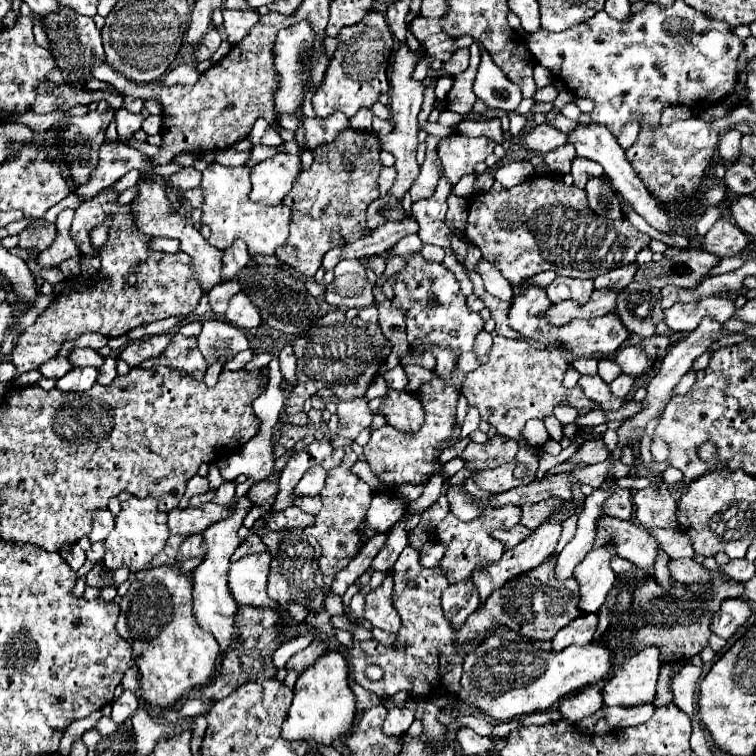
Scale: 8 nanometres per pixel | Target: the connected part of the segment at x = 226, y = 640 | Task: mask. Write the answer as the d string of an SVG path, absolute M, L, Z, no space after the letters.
M243 497L243 499L239 499L239 503L235 503L235 515L229 515L227 519L221 519L219 523L213 523L207 531L203 531L207 553L205 553L203 563L191 573L193 575L193 613L199 621L199 625L209 629L215 635L215 639L221 647L221 655L227 653L231 643L239 645L239 631L235 629L235 615L237 615L239 607L229 593L227 571L231 565L231 561L229 561L231 555L235 553L235 549L241 543L241 539L237 537L237 529L243 525L243 519L247 517L251 507L253 507L253 503L247 497Z

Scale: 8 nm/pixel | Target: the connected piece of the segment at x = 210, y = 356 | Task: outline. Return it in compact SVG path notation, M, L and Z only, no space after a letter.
M205 321L197 335L197 347L209 365L217 361L225 365L237 353L249 349L249 339L239 327L227 321Z

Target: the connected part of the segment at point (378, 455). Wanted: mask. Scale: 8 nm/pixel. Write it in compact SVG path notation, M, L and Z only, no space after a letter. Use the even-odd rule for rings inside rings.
M455 367L451 373L451 379L439 379L433 371L433 379L423 383L419 391L419 399L425 411L425 421L423 427L417 433L403 433L395 427L383 425L375 431L371 431L369 443L363 447L363 459L371 465L373 473L379 477L381 487L375 489L373 493L387 493L391 487L409 483L409 485L423 485L427 483L435 473L443 471L443 465L439 463L439 447L443 441L457 441L461 429L457 427L457 415L455 415L455 405L457 405L457 393L465 381L465 373Z

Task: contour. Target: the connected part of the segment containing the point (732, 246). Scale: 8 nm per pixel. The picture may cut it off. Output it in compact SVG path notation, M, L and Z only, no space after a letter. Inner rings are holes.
M717 221L705 235L705 251L719 257L733 257L747 247L747 237L731 221Z

